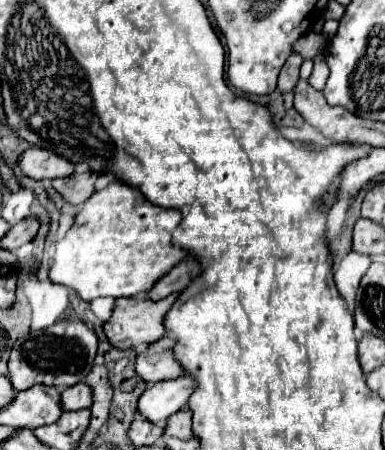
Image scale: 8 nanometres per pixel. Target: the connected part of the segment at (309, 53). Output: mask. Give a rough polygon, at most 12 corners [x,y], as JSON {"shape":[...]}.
{"shape":[[321,35],[299,37],[291,51],[303,59],[313,59],[323,51]]}

